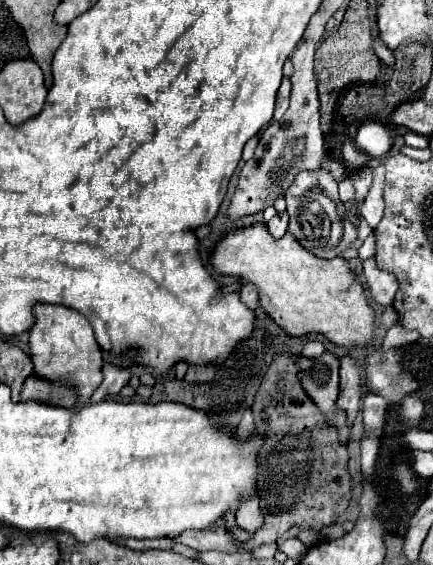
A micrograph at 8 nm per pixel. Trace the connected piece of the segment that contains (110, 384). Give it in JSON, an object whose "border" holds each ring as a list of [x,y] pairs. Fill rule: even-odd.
{"border":[[[103,364],[103,382],[91,396],[91,402],[101,402],[107,396],[117,396],[119,390],[129,382],[131,368],[121,368],[115,364]]]}

